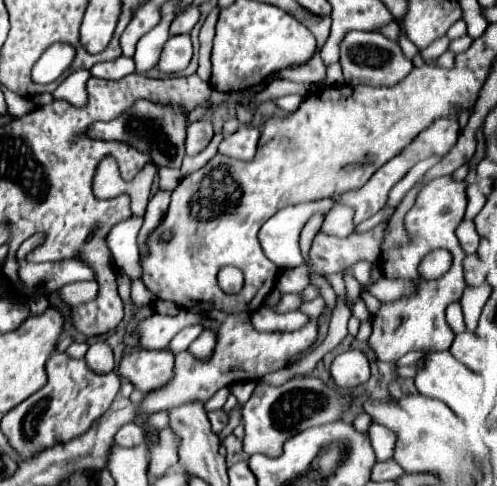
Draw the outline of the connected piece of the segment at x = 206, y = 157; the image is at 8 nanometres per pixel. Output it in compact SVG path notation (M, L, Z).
M222 133L215 134L209 145L195 156L185 156L180 168L182 176L186 176L204 167L218 152L218 146L223 140Z

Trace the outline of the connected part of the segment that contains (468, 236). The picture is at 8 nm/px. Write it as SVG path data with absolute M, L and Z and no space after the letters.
M463 221L457 227L457 237L459 237L461 247L465 249L465 253L475 253L477 251L477 247L479 247L479 235L477 235L477 229L475 229L473 221Z

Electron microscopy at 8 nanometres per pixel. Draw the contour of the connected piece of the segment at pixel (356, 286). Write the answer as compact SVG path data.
M344 274L344 281L347 289L347 301L352 304L356 299L360 297L361 285L355 280L355 278L349 274Z

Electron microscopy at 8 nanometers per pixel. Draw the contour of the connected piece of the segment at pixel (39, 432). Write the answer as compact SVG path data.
M65 353L51 355L45 371L47 383L37 393L27 397L21 405L5 413L1 421L3 433L7 433L11 445L15 447L15 453L21 459L29 459L45 447L53 447L87 433L97 417L101 417L101 413L111 407L113 397L121 387L121 381L115 373L97 375L87 369L83 359L71 359Z

